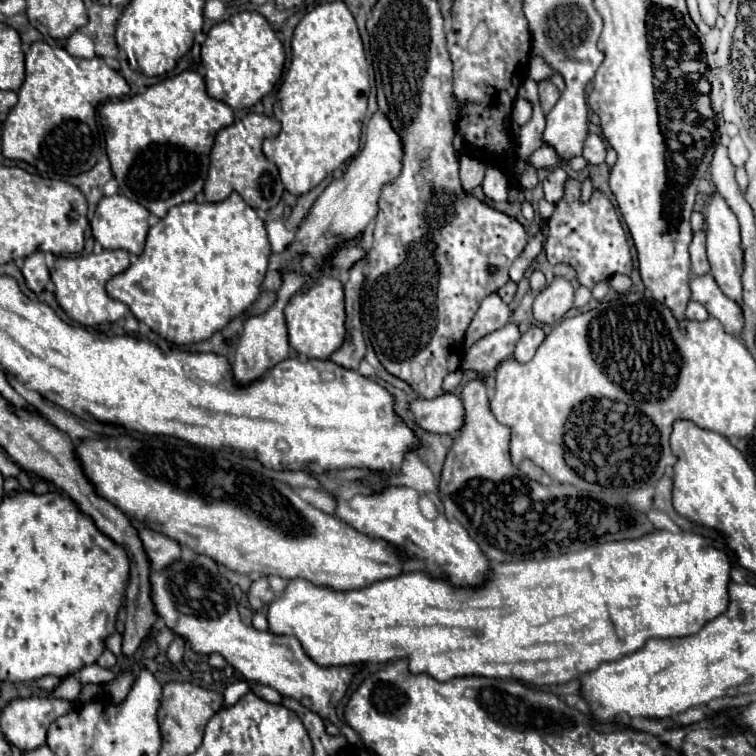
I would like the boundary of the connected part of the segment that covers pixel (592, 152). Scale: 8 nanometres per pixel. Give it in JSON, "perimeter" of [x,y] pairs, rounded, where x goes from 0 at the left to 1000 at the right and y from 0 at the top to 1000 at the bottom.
{"perimeter":[[[778,177],[772,185],[772,198],[770,206],[775,209],[778,217],[796,217],[802,209],[802,193],[799,185],[788,177]]]}

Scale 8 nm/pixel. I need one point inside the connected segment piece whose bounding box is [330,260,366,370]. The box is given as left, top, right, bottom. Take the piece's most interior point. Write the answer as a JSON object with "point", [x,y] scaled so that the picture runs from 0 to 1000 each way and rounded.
{"point":[462,470]}

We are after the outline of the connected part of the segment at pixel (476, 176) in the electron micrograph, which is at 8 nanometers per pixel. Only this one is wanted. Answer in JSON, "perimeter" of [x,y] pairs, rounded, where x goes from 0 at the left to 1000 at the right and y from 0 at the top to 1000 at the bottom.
{"perimeter":[[[619,201],[608,206],[608,238],[611,238],[611,246],[616,254],[622,254],[624,249],[638,243],[640,222],[643,222],[643,217],[630,206],[624,206]]]}

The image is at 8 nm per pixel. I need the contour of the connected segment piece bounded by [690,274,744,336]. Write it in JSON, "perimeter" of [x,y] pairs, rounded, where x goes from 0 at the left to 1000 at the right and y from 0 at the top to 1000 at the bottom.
{"perimeter":[[[942,362],[931,365],[915,365],[913,370],[913,384],[915,384],[915,397],[926,399],[942,421],[950,421],[958,431],[960,442],[979,444],[984,437],[984,413],[981,405],[963,394],[950,376],[944,373]]]}

